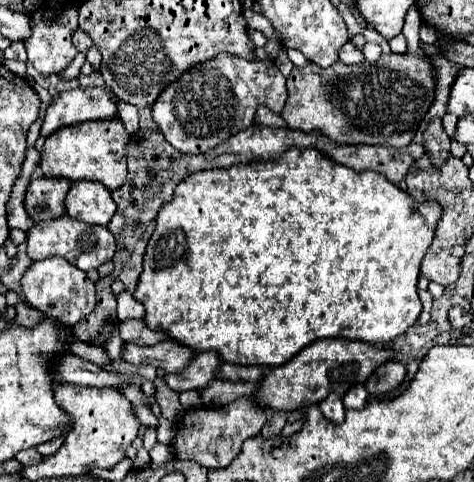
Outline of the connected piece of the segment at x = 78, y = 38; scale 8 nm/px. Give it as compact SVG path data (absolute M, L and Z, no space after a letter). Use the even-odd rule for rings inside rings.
M75 31L75 35L73 35L73 45L75 45L75 49L77 49L77 51L87 53L87 51L89 51L89 47L91 47L93 43L91 43L91 37L83 35L83 31Z

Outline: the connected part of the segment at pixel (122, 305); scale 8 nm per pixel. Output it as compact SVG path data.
M123 291L123 293L117 295L117 315L119 315L121 321L129 319L129 317L131 319L143 319L145 309L143 309L143 305L139 301L133 299L131 293Z

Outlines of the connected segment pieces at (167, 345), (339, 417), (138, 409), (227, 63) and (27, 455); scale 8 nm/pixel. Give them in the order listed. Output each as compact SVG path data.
M165 339L151 347L139 347L133 343L125 343L121 359L131 365L155 365L163 369L165 373L175 373L187 367L187 363L191 361L191 355L193 351L189 347L173 343L173 339Z
M327 395L327 399L323 399L319 403L319 409L323 411L323 415L333 421L333 423L343 423L345 419L345 407L343 407L343 401L339 395Z
M133 405L135 409L135 417L139 419L139 423L143 423L143 425L151 425L151 427L157 427L157 419L155 419L155 415L151 413L151 409L147 407L147 405Z
M219 55L219 59L211 59L199 67L189 69L187 75L181 75L173 85L169 85L167 91L163 91L163 95L159 95L159 99L153 103L153 119L157 129L175 149L181 153L203 153L227 141L237 131L251 127L259 105L265 105L273 113L281 115L287 101L287 89L283 81L283 75L277 67L273 67L271 61L243 61L231 55Z
M27 449L27 451L19 451L15 455L15 459L21 463L21 465L35 465L39 463L43 457L37 453L37 449Z

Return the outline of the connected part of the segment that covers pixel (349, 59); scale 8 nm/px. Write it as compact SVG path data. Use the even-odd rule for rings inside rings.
M347 41L347 43L341 47L341 51L339 51L339 59L341 59L343 63L361 63L365 57L363 57L361 49L357 49L351 41Z

